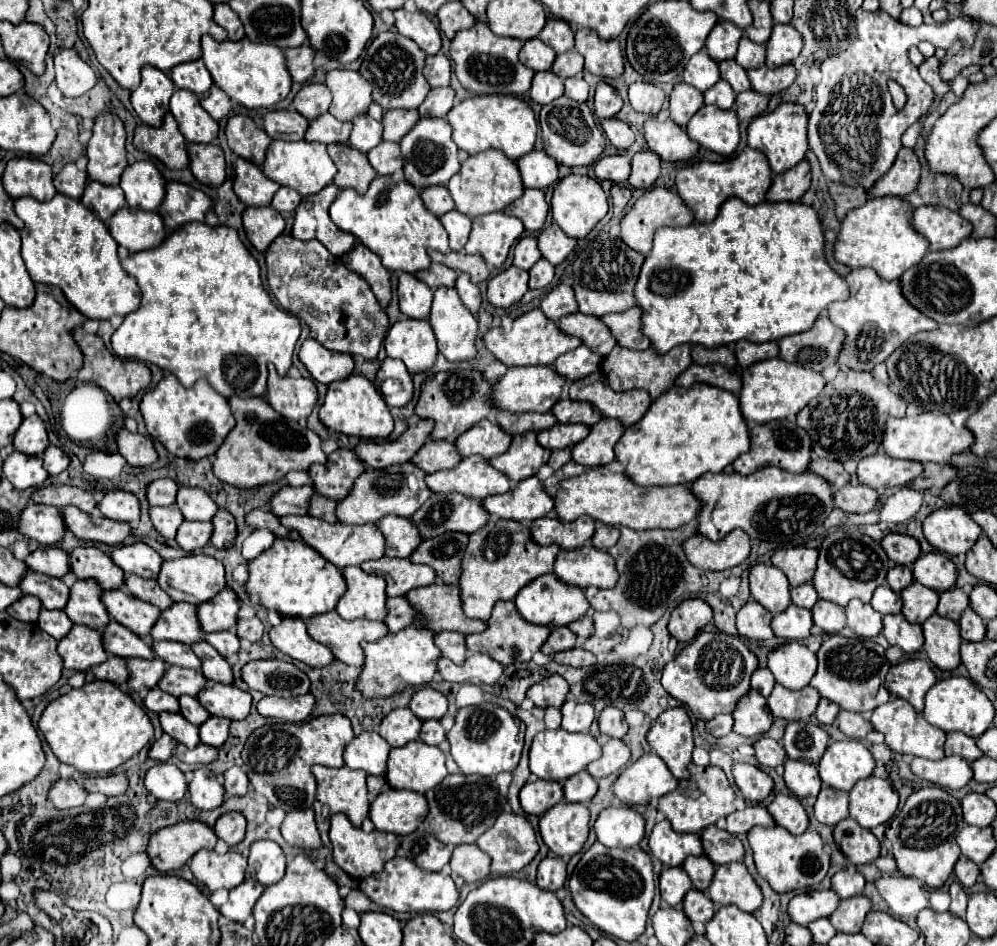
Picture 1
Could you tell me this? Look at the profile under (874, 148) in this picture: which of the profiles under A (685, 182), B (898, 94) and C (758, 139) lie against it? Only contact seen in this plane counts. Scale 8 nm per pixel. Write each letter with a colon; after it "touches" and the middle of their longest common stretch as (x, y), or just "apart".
A: apart
B: touches (891, 95)
C: touches (807, 131)

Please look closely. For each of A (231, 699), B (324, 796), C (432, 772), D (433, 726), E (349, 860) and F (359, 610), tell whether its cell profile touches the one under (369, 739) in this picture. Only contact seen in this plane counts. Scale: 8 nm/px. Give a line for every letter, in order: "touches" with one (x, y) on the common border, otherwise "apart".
A: apart
B: touches (356, 769)
C: touches (387, 761)
D: apart
E: apart
F: apart

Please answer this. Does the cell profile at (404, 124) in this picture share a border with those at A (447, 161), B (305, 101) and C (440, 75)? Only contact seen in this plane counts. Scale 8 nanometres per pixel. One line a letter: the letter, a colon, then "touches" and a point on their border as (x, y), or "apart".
A: touches (409, 131)
B: apart
C: apart

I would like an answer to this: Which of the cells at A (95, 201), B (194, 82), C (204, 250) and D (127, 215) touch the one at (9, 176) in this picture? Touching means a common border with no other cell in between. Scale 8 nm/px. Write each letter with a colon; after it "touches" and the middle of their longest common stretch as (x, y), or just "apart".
A: apart
B: apart
C: apart
D: apart

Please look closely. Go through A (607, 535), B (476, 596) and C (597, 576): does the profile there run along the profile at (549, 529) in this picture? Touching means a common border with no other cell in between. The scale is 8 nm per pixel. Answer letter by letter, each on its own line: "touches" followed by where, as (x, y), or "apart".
A: touches (593, 533)
B: touches (541, 543)
C: touches (575, 547)

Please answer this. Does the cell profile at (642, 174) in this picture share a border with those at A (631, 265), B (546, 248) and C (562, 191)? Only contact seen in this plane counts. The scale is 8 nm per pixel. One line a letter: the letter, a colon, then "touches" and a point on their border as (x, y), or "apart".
A: apart
B: apart
C: apart

